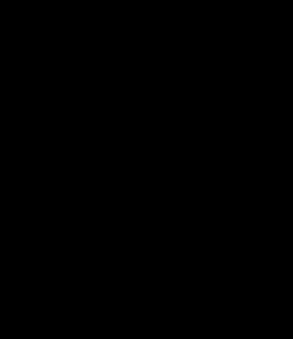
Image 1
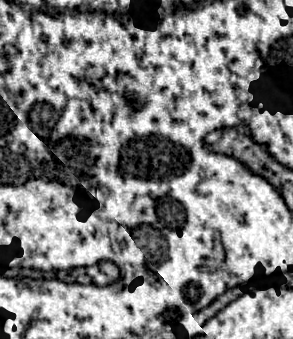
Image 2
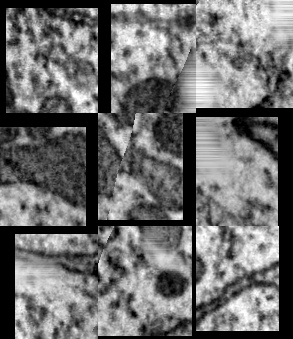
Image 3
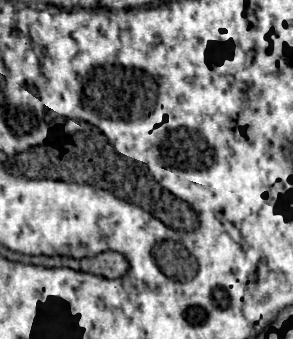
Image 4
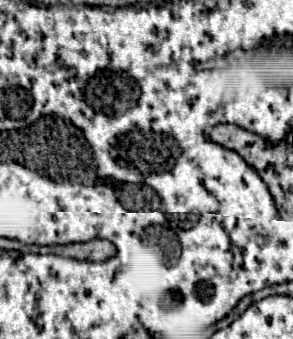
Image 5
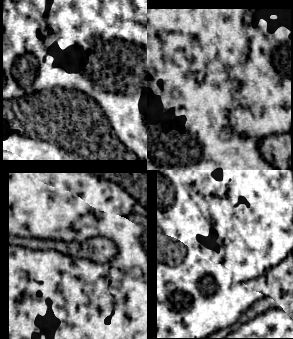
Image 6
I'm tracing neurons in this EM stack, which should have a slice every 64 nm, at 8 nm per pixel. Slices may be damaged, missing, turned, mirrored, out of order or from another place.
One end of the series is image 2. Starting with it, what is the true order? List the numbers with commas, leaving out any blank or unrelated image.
2, 5, 3, 6, 4

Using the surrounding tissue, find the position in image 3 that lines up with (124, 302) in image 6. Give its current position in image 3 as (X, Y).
(121, 280)

